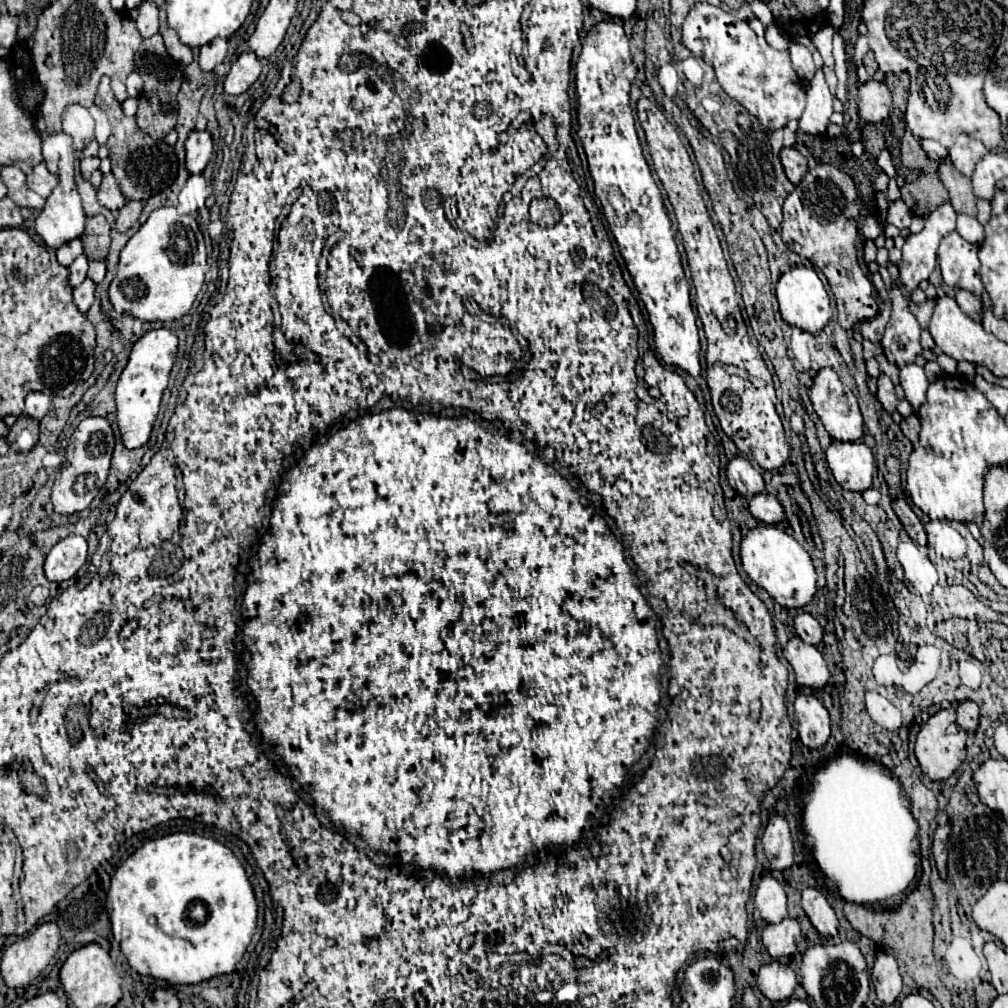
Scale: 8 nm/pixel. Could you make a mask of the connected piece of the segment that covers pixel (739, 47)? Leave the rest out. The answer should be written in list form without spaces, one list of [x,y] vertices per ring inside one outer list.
[[[695,4],[683,22],[683,44],[715,68],[721,88],[755,114],[763,126],[775,130],[783,128],[791,118],[801,118],[805,90],[791,68],[789,52],[771,48],[745,20],[711,4]]]

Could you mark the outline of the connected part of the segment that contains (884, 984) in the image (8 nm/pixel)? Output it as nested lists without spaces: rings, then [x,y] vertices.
[[[881,952],[871,970],[871,978],[873,978],[877,998],[883,1004],[895,1004],[895,1000],[899,998],[901,988],[903,988],[897,960],[891,954]]]

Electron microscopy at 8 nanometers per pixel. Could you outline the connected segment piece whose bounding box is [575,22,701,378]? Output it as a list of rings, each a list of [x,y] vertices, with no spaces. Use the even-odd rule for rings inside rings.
[[[619,22],[595,24],[583,42],[575,68],[579,138],[595,182],[595,196],[601,200],[609,228],[649,312],[657,352],[665,364],[677,366],[697,378],[701,376],[701,346],[695,312],[689,300],[689,282],[681,268],[675,232],[671,230],[661,190],[651,174],[635,132],[635,118],[629,106],[629,80],[623,76],[629,62],[631,50],[623,26]]]

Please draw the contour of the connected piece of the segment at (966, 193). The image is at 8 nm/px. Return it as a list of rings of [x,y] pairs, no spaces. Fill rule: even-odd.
[[[939,160],[939,178],[943,186],[947,188],[951,196],[951,206],[955,208],[957,214],[967,214],[967,216],[977,216],[977,200],[971,188],[971,180],[955,170],[955,166],[947,160]]]

